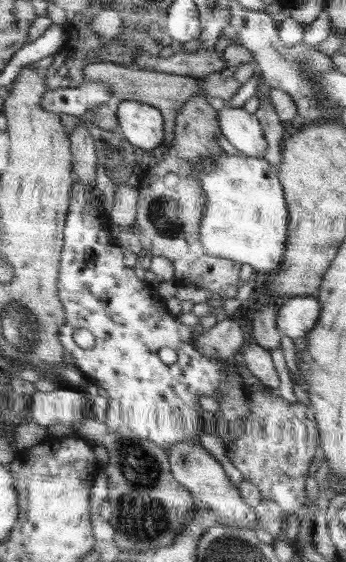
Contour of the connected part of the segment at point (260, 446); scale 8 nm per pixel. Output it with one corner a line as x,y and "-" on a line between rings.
246,387
245,391
250,411
241,436
224,442
226,455
243,478
259,488
262,498
277,502
284,513
298,511
308,502
307,472
319,443
315,414
308,404
292,404
278,393
249,391

